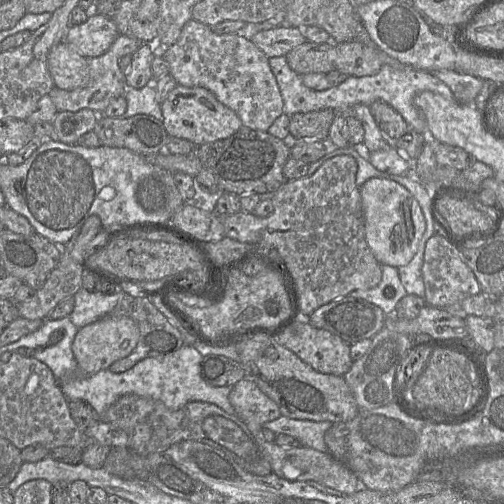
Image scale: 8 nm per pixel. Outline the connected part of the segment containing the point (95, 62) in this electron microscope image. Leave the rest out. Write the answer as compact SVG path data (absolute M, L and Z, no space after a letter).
M118 35L106 53L88 59L90 80L87 86L72 91L54 87L50 91L48 95L52 99L57 111L77 112L81 109L90 109L99 115L103 115L109 103L118 97L124 96L127 89L126 76L119 68L120 59L126 55L133 55L142 45L143 43L137 39Z

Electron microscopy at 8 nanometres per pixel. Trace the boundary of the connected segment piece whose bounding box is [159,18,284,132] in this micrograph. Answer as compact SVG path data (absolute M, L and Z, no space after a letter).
M191 18L184 25L179 39L172 46L160 48L159 51L178 85L203 87L211 91L218 101L238 115L243 127L267 132L273 122L284 114L283 98L270 68L269 58L256 47L247 34L216 34L211 27Z

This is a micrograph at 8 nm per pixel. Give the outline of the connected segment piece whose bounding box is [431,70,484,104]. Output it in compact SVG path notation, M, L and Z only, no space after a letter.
M440 70L431 73L450 88L457 102L463 104L473 104L484 85L482 79L470 74L452 70Z

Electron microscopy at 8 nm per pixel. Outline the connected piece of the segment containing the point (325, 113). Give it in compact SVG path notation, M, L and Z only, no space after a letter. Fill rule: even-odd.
M332 109L293 114L289 117L290 141L326 141L335 116Z

